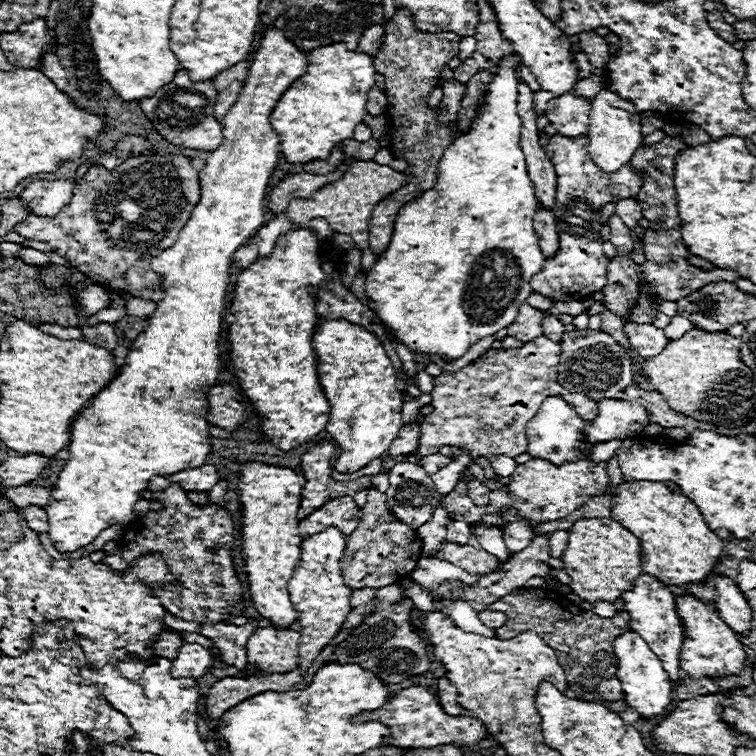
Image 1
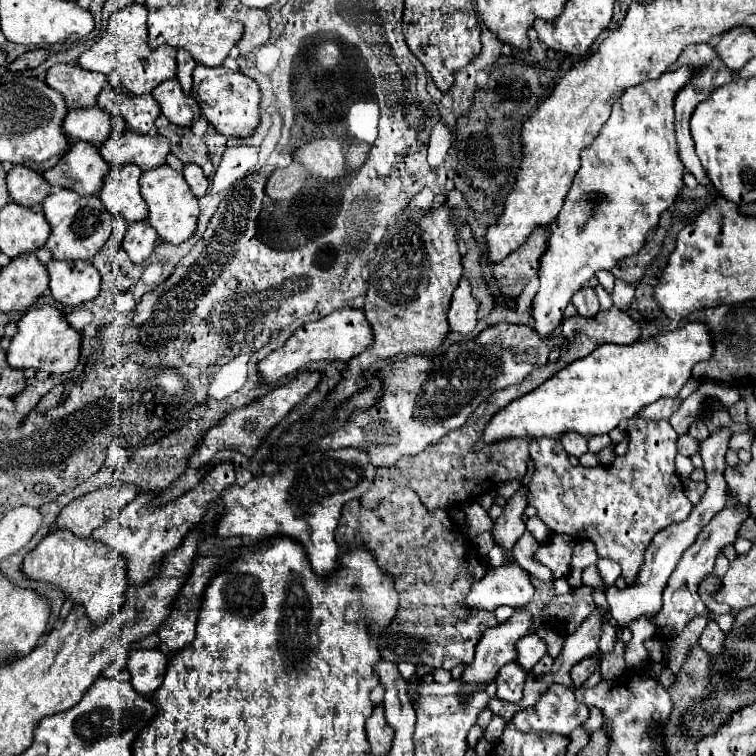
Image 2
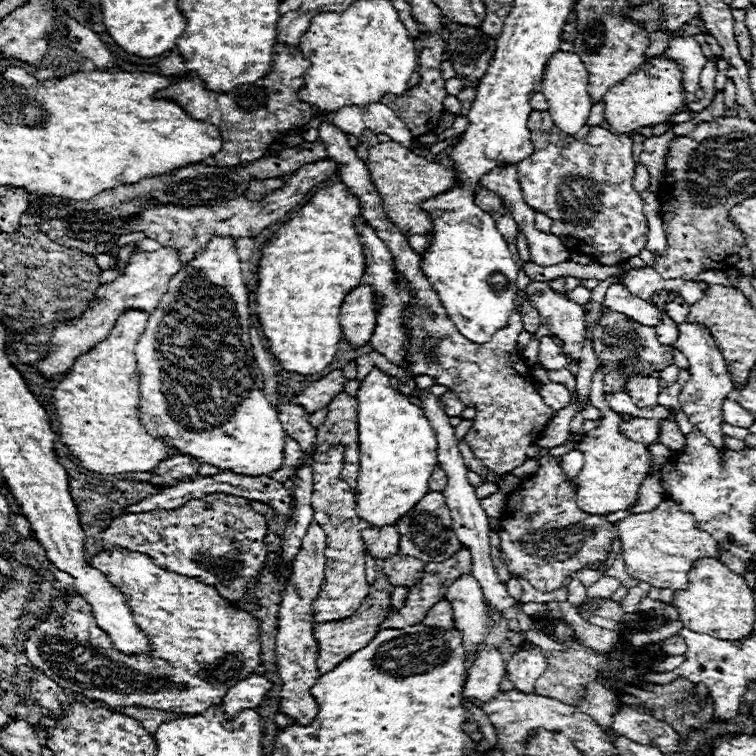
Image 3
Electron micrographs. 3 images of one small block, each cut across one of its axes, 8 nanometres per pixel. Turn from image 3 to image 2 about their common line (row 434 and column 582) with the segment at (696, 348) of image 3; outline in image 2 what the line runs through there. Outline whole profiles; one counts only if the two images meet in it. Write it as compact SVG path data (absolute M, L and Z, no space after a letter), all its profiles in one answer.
M552 684L536 706L514 714L512 722L520 732L554 732L570 736L574 728L586 722L586 718L588 708L576 702L574 690Z

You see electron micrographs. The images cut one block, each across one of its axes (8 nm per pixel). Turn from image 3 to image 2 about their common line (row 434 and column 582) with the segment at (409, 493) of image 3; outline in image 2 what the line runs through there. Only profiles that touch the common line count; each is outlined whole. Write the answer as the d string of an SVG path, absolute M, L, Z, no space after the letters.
M690 322L682 328L676 328L674 332L662 332L660 336L638 340L626 346L602 344L586 358L568 364L564 370L560 370L550 380L546 380L542 386L532 390L528 396L520 396L518 400L512 400L508 406L498 410L488 422L488 426L484 428L484 436L480 438L480 442L476 442L476 450L482 450L484 446L498 440L520 438L520 436L560 438L566 432L578 432L582 436L608 434L612 428L618 426L620 420L628 420L636 416L644 406L660 398L676 398L680 388L692 376L692 366L702 360L708 360L710 354L712 354L712 338L708 326L700 322Z

